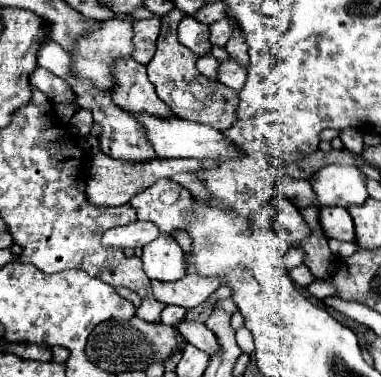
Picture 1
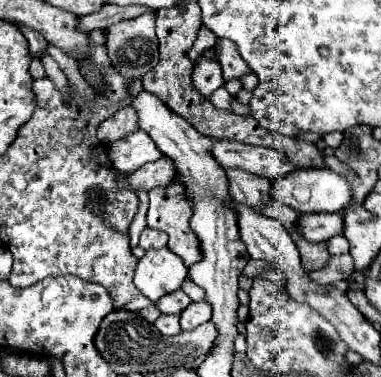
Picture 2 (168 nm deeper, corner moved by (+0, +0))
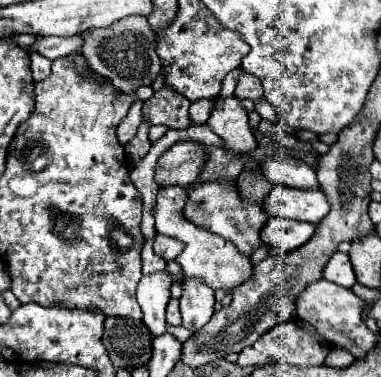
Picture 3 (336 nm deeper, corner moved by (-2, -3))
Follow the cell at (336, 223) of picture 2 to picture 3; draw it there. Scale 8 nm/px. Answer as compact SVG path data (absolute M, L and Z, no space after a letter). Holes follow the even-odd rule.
M271 217L261 231L261 241L277 247L281 253L291 253L305 245L315 235L315 229L315 223Z

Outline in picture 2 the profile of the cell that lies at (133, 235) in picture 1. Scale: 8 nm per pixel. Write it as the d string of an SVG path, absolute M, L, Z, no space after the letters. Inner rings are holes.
M145 228L145 230L141 232L139 246L141 246L143 250L151 250L151 248L165 248L165 246L167 246L167 234L161 232L161 230Z

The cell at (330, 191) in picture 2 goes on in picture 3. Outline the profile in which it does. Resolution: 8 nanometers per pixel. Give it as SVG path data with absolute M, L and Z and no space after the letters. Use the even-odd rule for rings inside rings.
M275 185L265 197L263 209L275 217L319 223L329 213L331 205L321 187L291 189L287 185Z

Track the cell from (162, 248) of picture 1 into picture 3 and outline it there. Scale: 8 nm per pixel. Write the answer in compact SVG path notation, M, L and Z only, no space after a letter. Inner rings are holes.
M165 269L151 275L143 275L139 281L137 303L143 311L143 323L149 327L153 337L165 333L165 307L171 299L171 285L173 275Z

